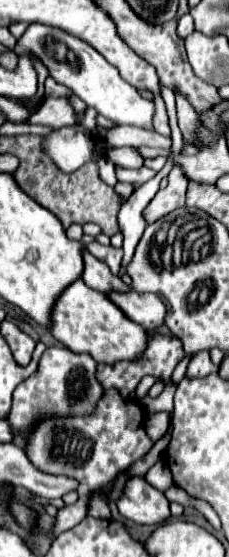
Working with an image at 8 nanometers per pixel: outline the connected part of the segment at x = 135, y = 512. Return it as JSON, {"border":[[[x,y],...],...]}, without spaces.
{"border":[[[145,478],[127,480],[115,504],[121,516],[137,524],[161,524],[169,518],[169,500]]]}

